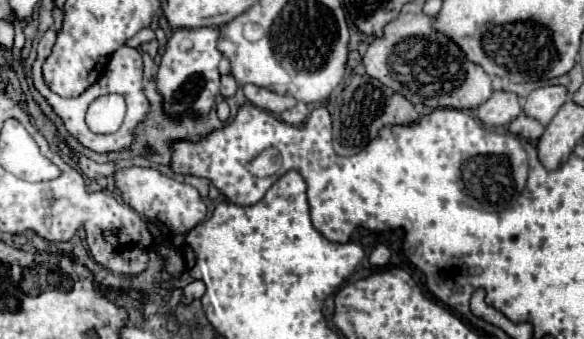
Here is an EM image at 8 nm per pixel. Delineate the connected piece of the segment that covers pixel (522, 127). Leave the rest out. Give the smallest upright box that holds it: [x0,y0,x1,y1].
[510,114,544,142]

